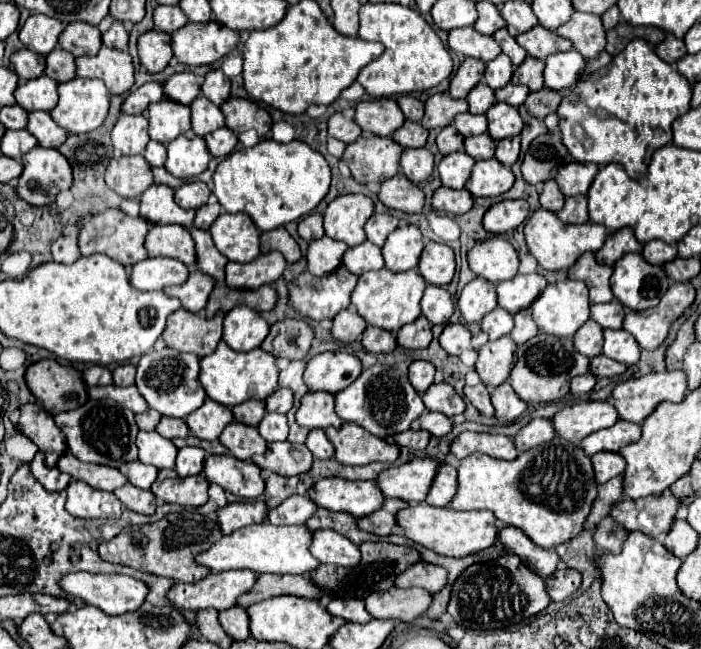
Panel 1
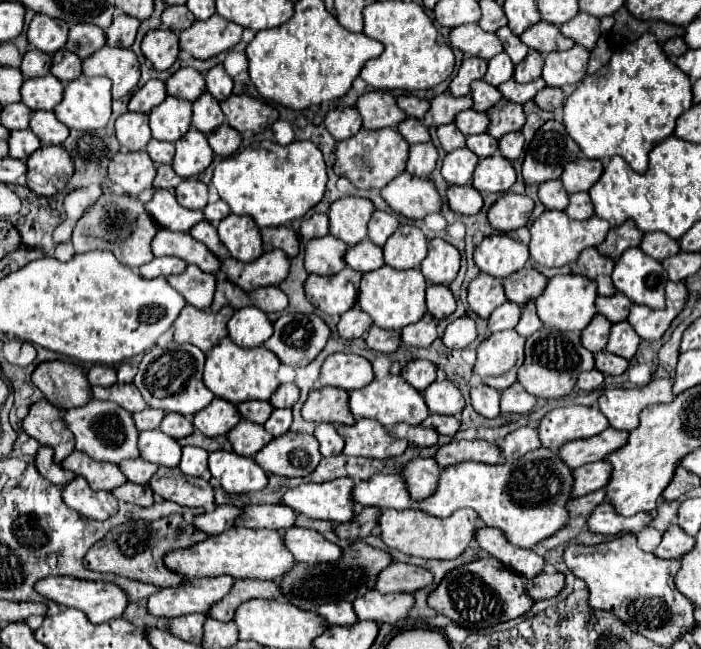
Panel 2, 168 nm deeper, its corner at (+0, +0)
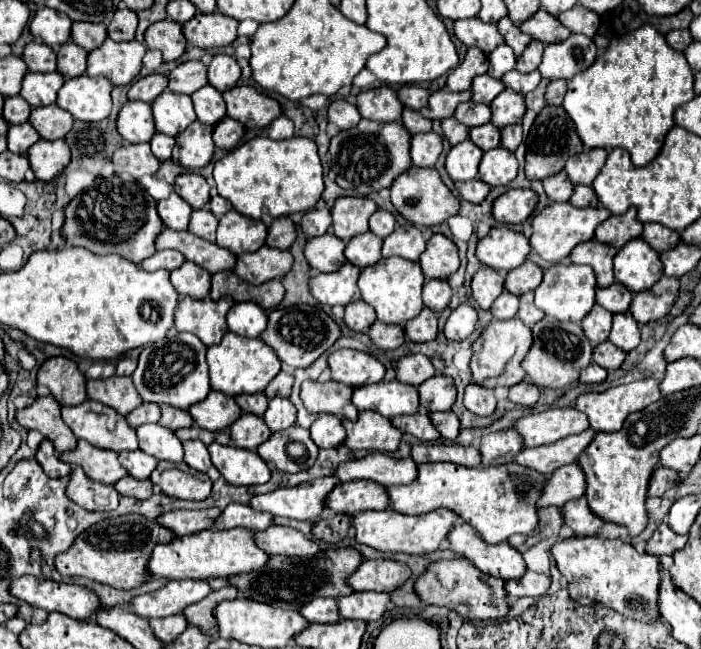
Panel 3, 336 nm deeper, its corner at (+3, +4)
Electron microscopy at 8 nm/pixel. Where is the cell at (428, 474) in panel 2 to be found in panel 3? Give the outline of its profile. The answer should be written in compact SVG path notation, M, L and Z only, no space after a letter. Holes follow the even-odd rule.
M367 454L361 460L351 460L341 464L333 476L341 482L349 480L375 480L383 486L411 484L417 474L417 464L413 458L393 458L389 454Z

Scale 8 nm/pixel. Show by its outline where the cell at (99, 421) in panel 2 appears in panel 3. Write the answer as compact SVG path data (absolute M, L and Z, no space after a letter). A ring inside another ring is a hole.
M85 400L77 406L65 406L63 422L73 430L75 438L87 440L95 448L125 452L137 448L137 434L127 424L125 416L119 416L107 404L97 400Z

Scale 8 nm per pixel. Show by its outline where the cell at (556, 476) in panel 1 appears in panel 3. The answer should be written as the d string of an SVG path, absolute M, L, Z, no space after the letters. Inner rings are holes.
M451 462L421 464L419 476L407 486L387 486L393 508L401 514L427 514L433 508L449 508L457 512L467 524L471 524L479 536L489 544L505 542L513 534L531 534L539 522L537 500L543 486L549 482L547 474L527 470L515 462L489 466L489 468L467 468Z

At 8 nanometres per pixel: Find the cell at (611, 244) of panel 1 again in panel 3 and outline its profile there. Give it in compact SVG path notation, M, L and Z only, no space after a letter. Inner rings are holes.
M631 206L621 216L609 216L595 232L595 238L601 244L609 244L613 248L625 246L629 240L639 238L643 224L637 220L637 210Z

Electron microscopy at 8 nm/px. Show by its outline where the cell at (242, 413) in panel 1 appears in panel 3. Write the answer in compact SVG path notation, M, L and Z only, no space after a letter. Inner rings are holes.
M263 392L259 394L239 394L235 398L235 402L239 404L239 408L243 412L249 412L249 414L257 414L257 416L263 416L265 410L267 410L267 396Z

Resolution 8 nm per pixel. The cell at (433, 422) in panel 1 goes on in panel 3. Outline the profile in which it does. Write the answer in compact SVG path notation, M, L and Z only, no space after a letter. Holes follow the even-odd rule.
M431 412L429 418L443 438L455 440L459 436L459 418L453 412Z

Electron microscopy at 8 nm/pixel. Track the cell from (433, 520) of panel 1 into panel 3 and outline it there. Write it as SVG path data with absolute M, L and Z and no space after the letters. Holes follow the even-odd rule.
M381 510L381 512L361 512L353 516L353 526L355 526L355 540L361 544L367 544L375 550L381 552L407 552L407 554L429 554L441 548L441 542L447 538L451 532L451 526L459 522L461 518L457 514L451 514L451 510L433 510L421 516L407 516L399 514L397 510Z

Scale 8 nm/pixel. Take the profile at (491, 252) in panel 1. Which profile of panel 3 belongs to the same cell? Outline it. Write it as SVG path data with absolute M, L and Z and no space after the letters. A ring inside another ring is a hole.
M495 226L479 240L475 254L481 264L497 272L509 272L525 262L529 250L529 240L521 232L509 226Z

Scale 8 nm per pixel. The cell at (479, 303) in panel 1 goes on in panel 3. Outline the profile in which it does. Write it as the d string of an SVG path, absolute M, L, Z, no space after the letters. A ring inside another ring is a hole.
M481 266L479 272L473 276L471 294L483 310L489 310L495 298L503 292L503 280L505 278L501 272L495 272L493 268L487 268L487 266Z

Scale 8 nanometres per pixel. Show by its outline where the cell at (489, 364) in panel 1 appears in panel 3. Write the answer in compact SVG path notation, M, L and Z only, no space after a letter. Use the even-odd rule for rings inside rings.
M511 318L503 322L493 320L483 330L483 334L473 342L473 358L471 358L473 380L485 388L513 386L525 376L521 368L521 360L525 358L529 346L531 346L531 330L519 318Z

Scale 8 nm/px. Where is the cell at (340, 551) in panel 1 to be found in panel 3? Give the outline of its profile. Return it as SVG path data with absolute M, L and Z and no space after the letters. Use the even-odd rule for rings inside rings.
M275 524L263 532L255 532L255 542L267 554L311 558L319 552L319 546L307 536L299 534L299 530L287 526L275 526Z

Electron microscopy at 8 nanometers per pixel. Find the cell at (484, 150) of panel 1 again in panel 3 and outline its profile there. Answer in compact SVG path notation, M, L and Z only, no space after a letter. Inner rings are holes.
M483 124L483 126L471 128L469 130L469 140L475 142L483 152L487 152L491 148L497 148L501 144L499 130L493 124Z

